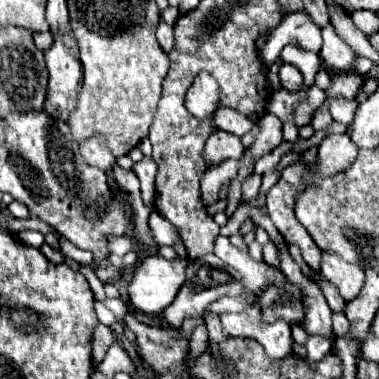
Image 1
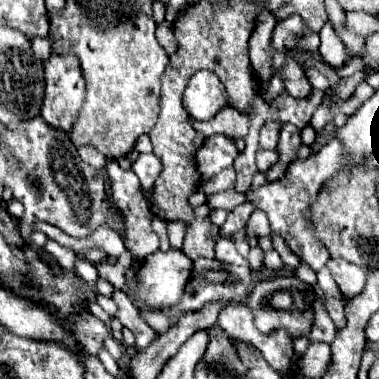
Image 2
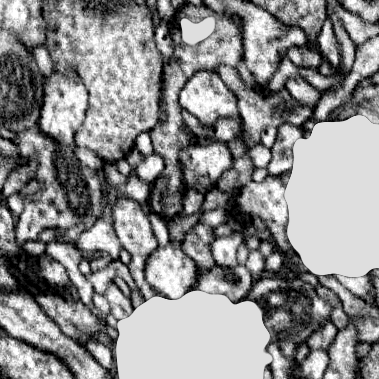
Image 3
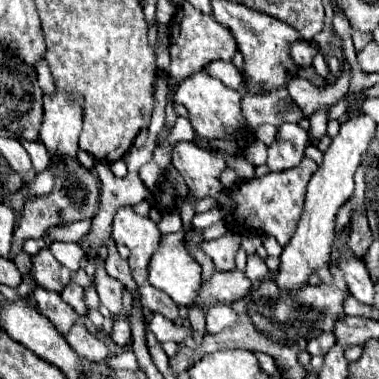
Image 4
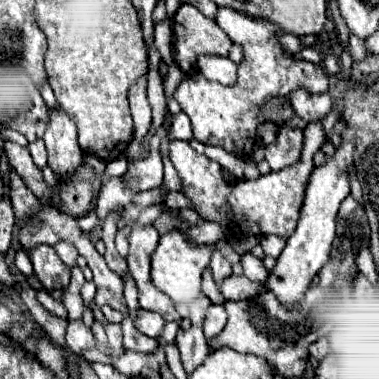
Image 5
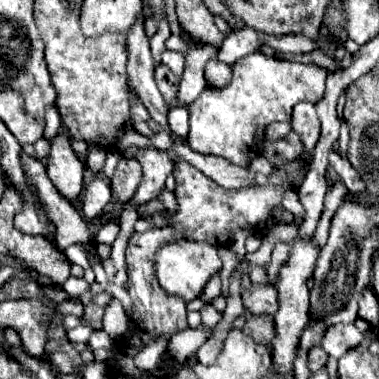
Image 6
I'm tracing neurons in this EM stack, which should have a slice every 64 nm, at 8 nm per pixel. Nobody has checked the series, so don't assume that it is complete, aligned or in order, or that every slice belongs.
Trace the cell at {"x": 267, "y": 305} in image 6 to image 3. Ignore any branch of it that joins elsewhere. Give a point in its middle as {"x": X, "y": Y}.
{"x": 219, "y": 287}

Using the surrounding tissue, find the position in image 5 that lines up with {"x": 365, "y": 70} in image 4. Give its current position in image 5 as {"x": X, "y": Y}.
{"x": 365, "y": 70}

